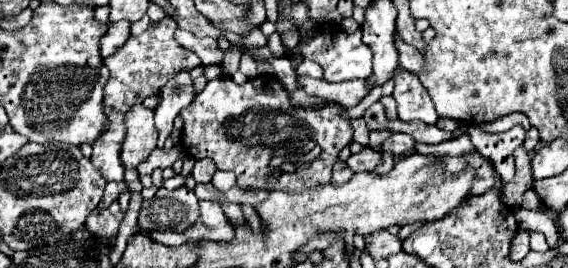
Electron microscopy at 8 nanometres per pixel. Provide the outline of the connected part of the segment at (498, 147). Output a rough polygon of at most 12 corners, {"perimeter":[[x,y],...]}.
{"perimeter":[[465,125],[475,149],[503,181],[513,181],[513,149],[523,145],[525,129],[485,133]]}

